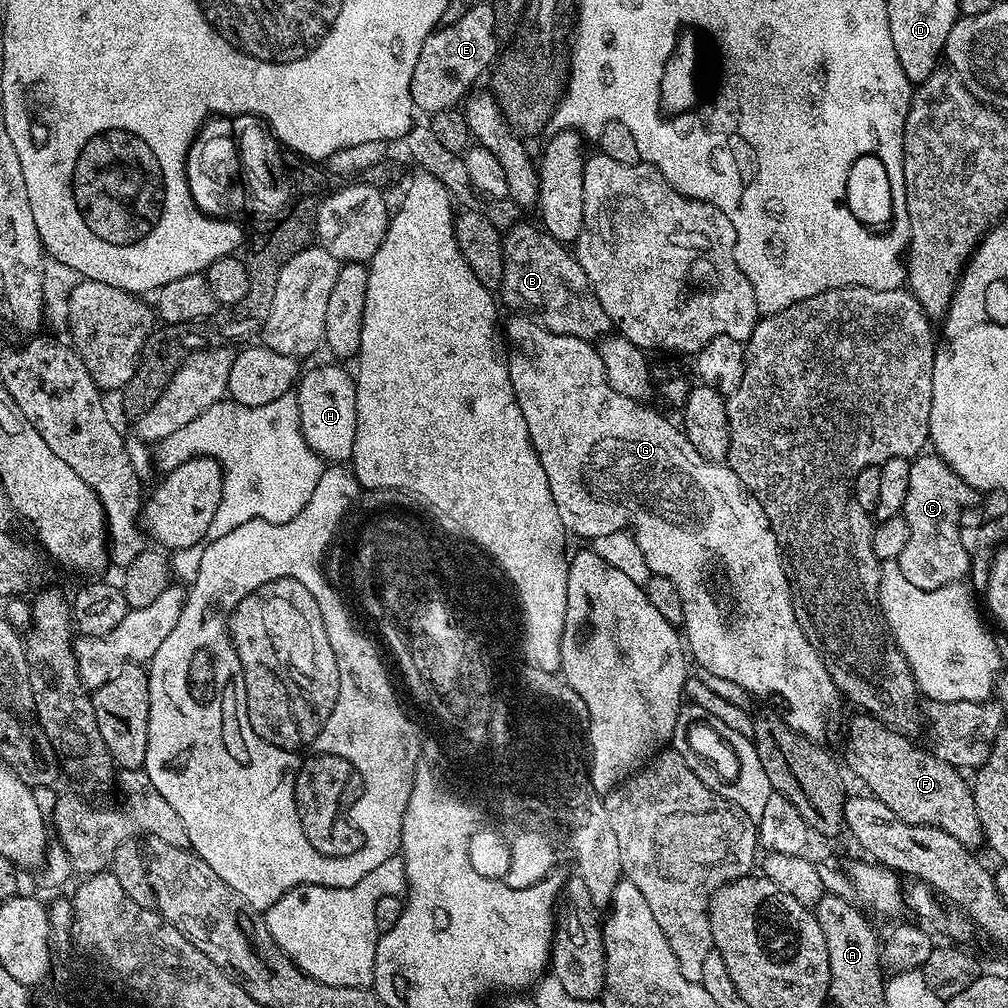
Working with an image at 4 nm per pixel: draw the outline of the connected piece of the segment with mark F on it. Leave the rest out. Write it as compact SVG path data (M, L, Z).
M856 714L848 724L844 756L853 774L868 787L865 789L886 802L899 820L941 828L968 848L979 849L984 844L984 831L978 822L969 781L960 777L961 769L938 759L931 751L915 748L908 740L911 739L905 733L887 728L873 716Z

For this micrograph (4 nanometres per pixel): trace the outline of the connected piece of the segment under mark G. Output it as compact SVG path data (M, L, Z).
M512 318L506 324L506 351L508 354L508 369L510 370L510 386L514 386L514 398L522 410L522 418L526 418L526 430L530 430L530 442L542 462L542 470L546 470L546 482L550 482L550 494L554 498L554 506L558 506L558 518L562 518L562 526L565 533L576 536L585 536L585 541L590 542L607 532L622 532L630 530L633 540L636 541L638 550L642 550L642 558L646 558L646 566L653 576L665 576L674 582L674 590L678 590L678 598L682 598L682 610L684 611L683 635L686 637L686 648L692 656L701 664L704 672L714 674L718 678L726 678L730 682L738 682L738 686L748 689L753 697L761 696L769 700L769 705L775 706L780 715L796 732L817 742L823 741L824 731L828 728L828 715L832 707L838 701L838 693L818 650L810 646L806 634L802 634L802 626L798 626L798 618L794 614L792 605L792 588L788 584L788 573L782 555L782 549L762 506L750 494L750 490L734 474L727 463L718 460L707 460L690 446L683 431L676 428L660 412L647 408L647 403L639 400L625 398L618 394L614 386L604 373L602 358L595 343L563 336L545 330L541 324L528 318Z

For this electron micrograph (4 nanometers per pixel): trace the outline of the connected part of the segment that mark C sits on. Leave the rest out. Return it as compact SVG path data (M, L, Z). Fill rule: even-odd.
M921 454L910 466L910 490L906 490L903 518L910 528L910 538L902 549L899 566L902 578L910 586L934 590L963 581L969 575L969 557L960 538L961 516L965 509L975 509L978 493L935 454Z

